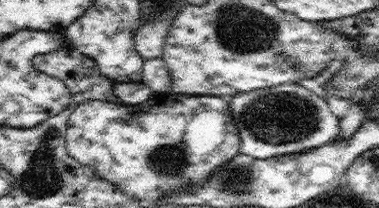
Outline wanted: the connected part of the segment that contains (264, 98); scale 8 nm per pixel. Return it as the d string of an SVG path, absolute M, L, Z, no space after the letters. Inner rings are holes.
M299 81L237 93L230 101L230 110L241 137L239 153L256 159L268 159L317 148L333 141L339 132L339 118L332 113L326 99L303 87Z

